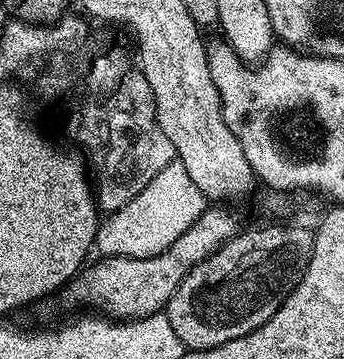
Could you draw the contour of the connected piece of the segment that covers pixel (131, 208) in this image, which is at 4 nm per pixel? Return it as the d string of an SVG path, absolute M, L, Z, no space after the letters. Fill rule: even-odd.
M179 161L170 162L123 208L110 211L100 221L99 230L95 233L94 249L99 249L98 253L105 258L152 258L165 252L165 248L169 248L169 244L173 244L177 236L184 234L208 206L209 200L203 195L201 188L197 188L197 184L189 180L189 172L185 172Z

